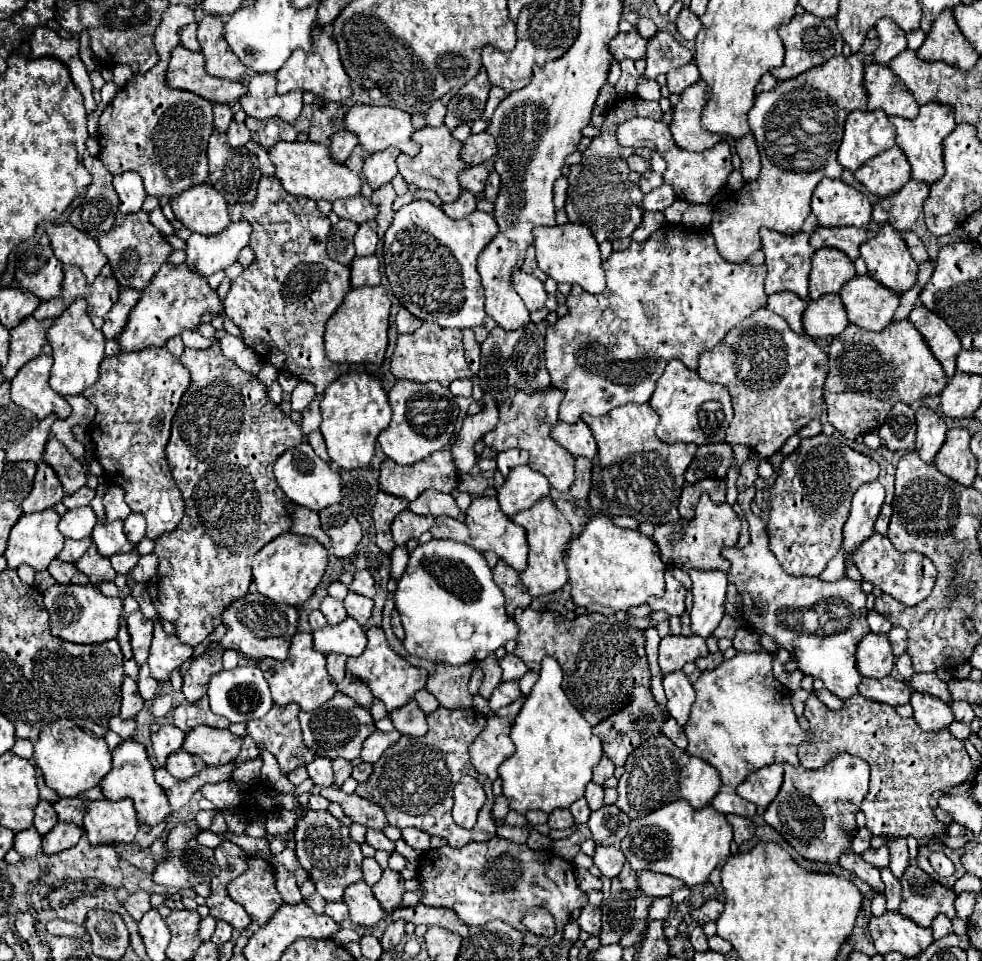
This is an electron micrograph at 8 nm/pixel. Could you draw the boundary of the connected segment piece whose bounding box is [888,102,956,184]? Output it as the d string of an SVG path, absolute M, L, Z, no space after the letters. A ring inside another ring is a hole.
M928 102L920 106L920 112L916 118L906 120L900 116L888 116L892 126L896 128L896 144L904 150L908 156L908 162L912 166L912 178L922 182L936 182L944 174L942 154L944 154L944 138L956 128L956 122L952 118L952 106L940 106L940 102Z

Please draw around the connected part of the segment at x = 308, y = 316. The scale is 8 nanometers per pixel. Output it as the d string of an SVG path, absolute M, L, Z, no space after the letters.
M262 176L260 182L258 182L258 194L256 194L256 198L254 198L252 202L248 202L248 204L234 204L234 206L230 208L230 218L232 218L232 222L236 222L236 220L248 220L248 222L254 226L254 232L252 232L252 236L250 236L250 248L254 250L256 260L254 260L238 278L232 280L230 292L228 292L226 300L224 300L226 316L242 330L242 340L244 340L246 346L250 346L252 350L256 350L264 360L272 362L278 370L290 372L290 374L294 374L298 380L306 380L306 382L314 384L316 394L322 396L324 390L326 390L326 386L328 386L330 382L334 382L340 374L344 374L344 372L348 370L346 364L344 364L344 366L342 366L342 364L334 364L334 362L330 362L330 360L326 358L322 334L324 334L324 324L326 324L326 320L336 312L336 308L344 302L344 296L352 290L352 286L350 286L350 268L344 266L344 264L340 264L340 262L336 262L336 260L332 260L332 258L328 258L328 254L326 254L324 242L326 242L328 232L330 232L330 220L328 220L328 216L322 214L322 212L316 208L316 202L312 202L310 198L292 198L292 194L288 194L280 184L276 184L276 176Z

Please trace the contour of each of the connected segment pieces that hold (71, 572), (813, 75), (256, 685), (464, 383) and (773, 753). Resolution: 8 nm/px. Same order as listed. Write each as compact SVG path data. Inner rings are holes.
M52 560L48 566L48 572L54 576L58 584L88 584L88 578L74 564L68 564L68 562Z
M866 40L864 48L858 54L852 56L836 56L824 62L824 66L812 68L804 74L798 74L796 78L776 82L776 86L768 92L762 92L756 96L756 104L748 114L750 130L756 138L758 152L762 158L762 170L760 176L752 182L746 182L738 192L732 196L728 194L714 206L714 218L712 218L712 236L716 240L716 248L722 258L728 262L746 262L756 250L762 248L760 242L760 228L774 228L782 234L796 234L800 232L804 220L810 214L810 198L816 188L816 184L828 176L828 178L840 178L842 166L836 160L836 152L842 140L844 120L852 110L866 110L868 106L868 94L864 92L864 58L866 54L874 52L874 46L870 48L870 40Z
M236 666L232 670L222 670L210 678L208 684L208 698L210 708L214 714L228 718L230 722L248 722L254 718L262 718L272 708L270 688L262 674L262 670L254 666Z
M454 380L450 384L450 392L454 396L472 396L472 380Z
M738 652L718 668L702 672L694 682L694 690L696 702L692 704L688 724L684 726L688 736L686 752L710 762L720 772L722 788L710 806L722 814L752 818L756 804L740 798L736 786L750 772L774 762L790 762L798 766L796 750L810 740L792 710L790 690L772 676L772 658L768 652Z

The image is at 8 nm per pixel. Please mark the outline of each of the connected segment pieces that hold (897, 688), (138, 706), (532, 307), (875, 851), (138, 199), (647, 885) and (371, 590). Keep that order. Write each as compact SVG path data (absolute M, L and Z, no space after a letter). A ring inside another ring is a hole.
M886 676L882 680L876 678L862 678L860 682L860 694L882 702L882 704L890 704L890 706L898 706L898 704L906 704L910 700L910 686L904 680Z
M124 676L122 682L122 718L134 718L144 708L144 700L138 694L138 684L130 676Z
M518 270L512 275L512 281L514 289L520 294L520 298L524 300L524 304L530 312L536 312L536 310L544 308L544 302L548 298L548 294L544 290L544 284L538 278Z
M880 846L880 848L868 848L868 850L862 854L862 858L864 858L866 862L870 862L872 866L876 866L876 868L884 868L884 866L888 866L888 862L890 862L888 846Z
M124 172L114 176L114 190L120 196L120 212L138 212L144 204L146 192L142 186L142 178L136 172Z
M652 870L640 872L640 892L648 894L652 898L654 896L670 896L674 890L678 890L682 886L684 886L684 882L680 882L678 878L656 874Z
M360 570L354 574L354 580L348 586L348 590L373 599L376 594L376 583L368 570Z

